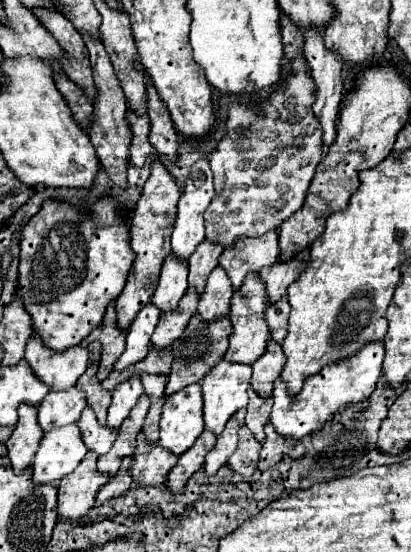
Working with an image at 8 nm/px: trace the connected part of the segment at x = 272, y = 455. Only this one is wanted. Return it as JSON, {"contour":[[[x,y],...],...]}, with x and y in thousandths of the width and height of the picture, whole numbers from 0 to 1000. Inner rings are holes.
{"contour":[[[652,764],[652,772],[647,772],[647,797],[637,804],[637,822],[633,822],[628,851],[652,851],[652,848],[672,844],[701,822],[706,812],[715,812],[715,804],[701,801],[696,793],[681,793],[667,783],[667,772]]]}

